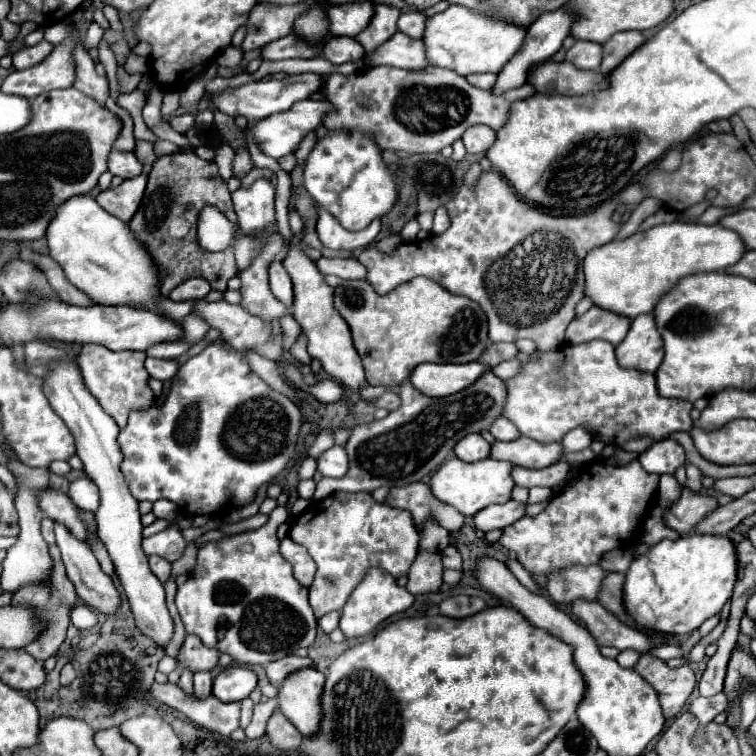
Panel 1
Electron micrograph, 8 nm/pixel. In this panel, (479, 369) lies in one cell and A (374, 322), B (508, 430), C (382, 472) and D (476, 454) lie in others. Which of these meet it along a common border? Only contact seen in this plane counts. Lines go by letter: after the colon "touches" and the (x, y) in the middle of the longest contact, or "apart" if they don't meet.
A: touches (441, 363)
B: apart
C: touches (444, 396)
D: apart

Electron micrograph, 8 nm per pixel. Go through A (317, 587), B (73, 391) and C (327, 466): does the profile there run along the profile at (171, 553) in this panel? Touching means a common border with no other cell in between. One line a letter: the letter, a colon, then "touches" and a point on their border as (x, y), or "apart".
A: apart
B: touches (143, 549)
C: apart

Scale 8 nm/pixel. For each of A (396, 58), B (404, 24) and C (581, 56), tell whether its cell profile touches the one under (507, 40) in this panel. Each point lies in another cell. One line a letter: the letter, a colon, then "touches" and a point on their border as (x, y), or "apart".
A: touches (425, 51)
B: touches (424, 28)
C: apart

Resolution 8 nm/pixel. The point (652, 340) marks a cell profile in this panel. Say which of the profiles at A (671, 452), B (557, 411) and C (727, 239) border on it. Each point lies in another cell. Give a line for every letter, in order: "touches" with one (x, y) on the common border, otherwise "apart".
A: apart
B: touches (629, 367)
C: touches (640, 314)

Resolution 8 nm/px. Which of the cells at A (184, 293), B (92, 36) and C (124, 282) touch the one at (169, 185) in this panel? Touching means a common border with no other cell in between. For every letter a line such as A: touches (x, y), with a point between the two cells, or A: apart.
A: touches (190, 278)
B: apart
C: touches (149, 256)

